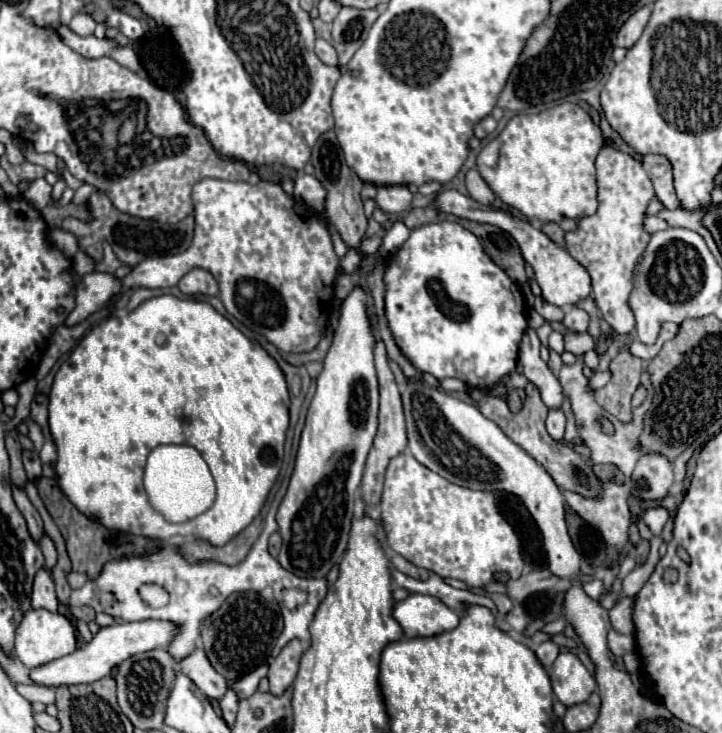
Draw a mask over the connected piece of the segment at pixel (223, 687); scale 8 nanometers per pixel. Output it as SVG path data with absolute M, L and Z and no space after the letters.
M195 651L193 655L189 655L187 659L181 661L181 667L187 671L187 677L209 697L209 699L217 699L221 701L221 697L225 695L225 691L229 689L227 679L223 679L223 675L219 675L207 655L203 651Z

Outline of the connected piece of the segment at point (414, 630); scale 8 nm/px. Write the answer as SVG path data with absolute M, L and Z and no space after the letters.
M409 595L397 601L393 617L407 637L431 637L459 625L459 615L431 595Z

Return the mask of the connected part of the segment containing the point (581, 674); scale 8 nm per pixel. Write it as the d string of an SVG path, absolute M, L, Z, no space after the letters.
M563 651L551 669L551 685L557 699L565 705L577 705L589 699L589 695L597 689L593 675L579 661L579 657L571 651Z

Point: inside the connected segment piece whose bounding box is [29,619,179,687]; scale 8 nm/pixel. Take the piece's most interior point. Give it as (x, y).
(91, 662)

